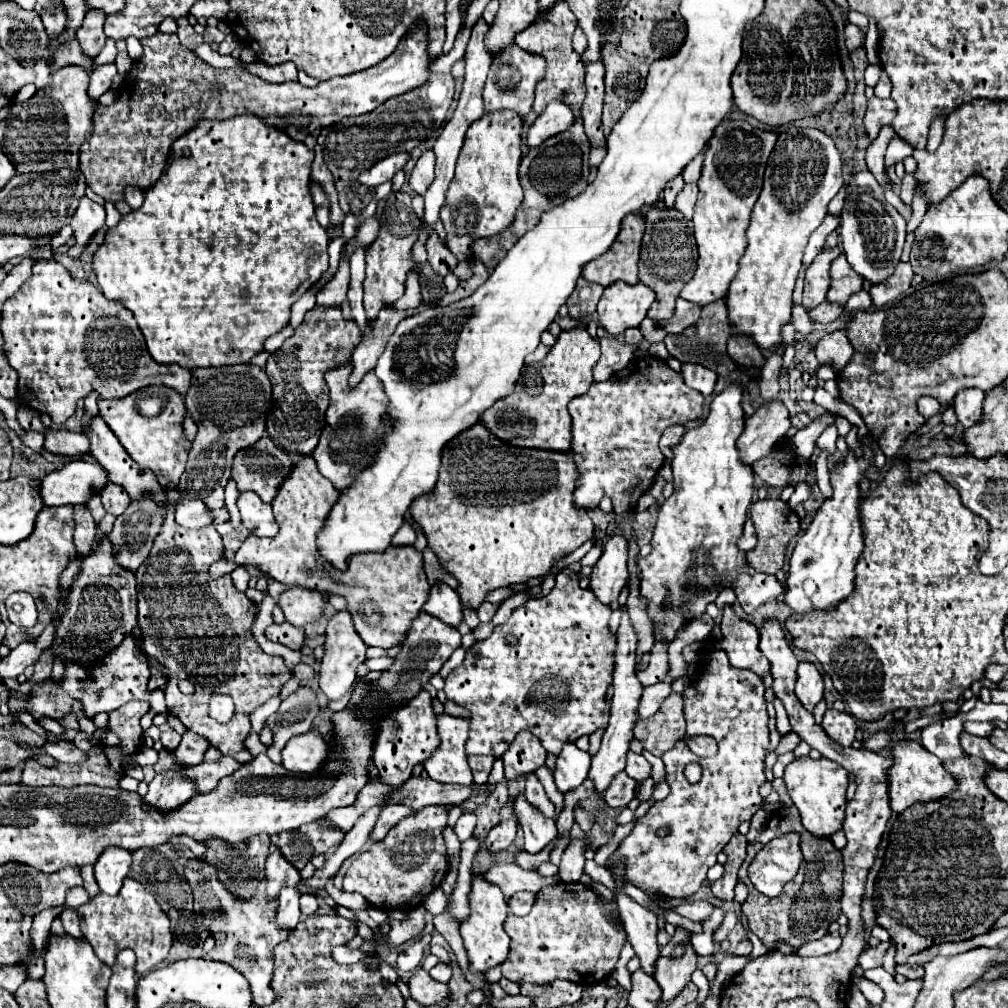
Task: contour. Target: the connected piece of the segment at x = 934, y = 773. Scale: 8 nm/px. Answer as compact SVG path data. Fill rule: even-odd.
M898 740L890 746L890 758L892 766L888 768L888 794L890 794L890 806L896 814L904 812L914 802L928 802L938 800L956 788L956 780L950 776L950 772L944 770L942 760L930 754L920 742L916 740Z

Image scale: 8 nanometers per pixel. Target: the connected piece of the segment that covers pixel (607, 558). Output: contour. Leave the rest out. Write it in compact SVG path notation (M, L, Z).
M612 536L602 550L600 560L590 574L590 590L600 602L610 604L618 598L620 590L628 582L628 540L624 536Z

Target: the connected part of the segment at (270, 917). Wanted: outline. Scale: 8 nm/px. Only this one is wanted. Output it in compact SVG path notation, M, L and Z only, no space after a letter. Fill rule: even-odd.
M192 858L186 862L184 866L184 876L188 880L190 886L198 888L196 892L196 914L204 914L204 912L222 912L222 916L218 918L208 918L206 920L206 928L210 930L210 934L214 936L216 944L214 948L208 952L208 958L218 960L218 962L226 962L232 968L236 968L240 974L244 974L244 978L248 980L250 988L252 988L252 1002L258 1006L264 1004L272 1004L274 1002L274 992L270 988L270 976L272 976L272 964L274 964L274 946L280 944L282 940L288 938L290 930L282 928L276 924L276 912L278 912L278 898L268 900L266 896L266 878L258 882L256 888L256 896L252 898L238 898L234 896L224 882L218 878L218 868L200 860L200 858Z

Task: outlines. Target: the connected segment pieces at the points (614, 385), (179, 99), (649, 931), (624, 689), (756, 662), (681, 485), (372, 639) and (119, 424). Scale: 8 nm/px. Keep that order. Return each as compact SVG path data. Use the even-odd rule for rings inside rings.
M648 358L648 362L636 360L628 364L622 372L618 372L612 380L592 382L590 390L582 396L576 396L568 404L568 412L572 416L572 452L580 460L576 460L580 478L576 482L574 502L580 508L594 508L600 504L602 496L610 496L614 504L614 512L618 516L626 516L634 510L638 498L650 490L654 484L654 476L664 464L664 454L658 448L658 440L670 424L684 424L688 420L702 416L704 396L692 388L688 388L680 376L680 372L672 370L666 362L658 362L658 358Z
M422 28L410 30L398 48L380 64L354 76L320 82L314 88L300 82L270 84L258 76L244 76L246 72L218 70L186 50L176 34L154 34L140 40L144 54L134 62L124 78L118 100L110 106L98 106L94 114L94 134L80 148L80 172L86 184L104 200L124 200L124 186L134 184L146 190L164 170L172 142L194 128L198 118L228 120L238 114L258 114L268 124L278 126L296 142L308 134L318 136L324 126L340 122L344 116L360 116L376 110L388 98L404 94L422 86L428 80L426 60L426 32Z
M622 858L614 860L608 866L612 880L616 882L616 890L614 890L614 902L618 906L618 912L622 916L628 940L636 952L636 956L640 958L642 970L646 974L654 972L654 960L658 958L658 944L656 944L656 914L652 914L650 910L642 908L638 902L634 902L626 892L626 862Z
M624 614L622 616L622 622L620 622L620 628L618 628L618 634L616 634L616 652L614 652L614 672L612 672L612 678L614 678L614 698L612 698L612 706L610 706L610 722L608 722L608 728L604 732L604 738L602 738L602 746L598 750L598 754L592 758L592 766L590 766L590 772L588 772L588 778L594 782L594 792L598 794L598 798L602 798L602 794L606 792L606 784L612 782L612 778L624 770L626 766L626 752L628 752L628 742L632 740L632 728L634 728L634 720L638 720L638 700L642 696L642 684L638 682L636 678L636 636L634 636L634 630L630 626L630 620L628 616Z
M724 606L722 612L722 648L728 652L730 664L736 668L748 668L752 672L758 672L758 676L764 676L770 672L770 662L762 656L758 644L760 644L760 632L758 628L742 620L732 606Z
M740 382L726 384L712 400L706 420L698 428L686 430L682 440L674 446L674 494L658 510L652 552L640 560L640 592L648 600L654 624L664 626L660 630L656 628L656 636L668 642L670 636L676 636L684 620L702 616L707 605L715 601L714 586L734 588L738 602L748 614L768 600L782 596L782 584L776 576L754 572L754 568L746 564L744 552L736 546L754 494L754 470L750 464L742 462L736 446L744 428L742 398L744 386ZM708 562L712 578L708 578ZM668 590L677 613L664 612L664 596Z
M290 452L294 460L292 472L286 476L278 488L272 510L280 526L280 532L274 538L256 538L248 536L238 548L234 560L222 560L212 566L214 576L232 572L236 566L252 564L260 572L266 572L270 578L286 586L302 586L320 590L324 594L336 594L346 598L348 612L354 620L356 632L362 636L366 646L390 648L400 644L414 620L426 602L430 584L426 580L422 552L414 546L390 546L384 552L364 552L354 554L346 564L346 570L334 570L326 562L316 546L316 534L326 524L330 508L336 504L340 490L336 490L316 468L312 454Z
M148 386L138 392L132 392L124 398L114 398L114 400L98 400L98 408L106 424L112 428L112 432L118 436L120 444L126 448L126 452L132 456L132 460L144 468L150 468L156 476L156 480L164 488L178 488L178 480L186 468L188 452L192 448L192 442L184 436L184 416L186 416L186 406L184 398L168 386ZM148 398L158 398L160 410L156 416L146 416L140 410L140 404Z

